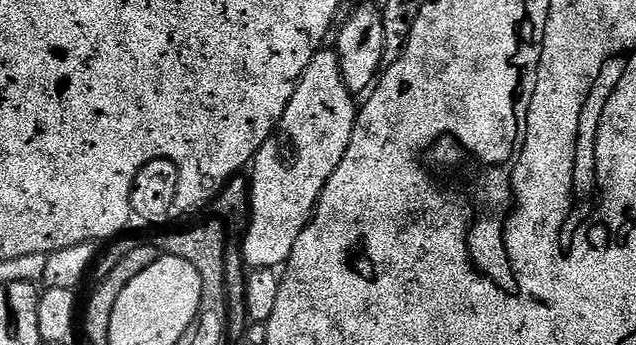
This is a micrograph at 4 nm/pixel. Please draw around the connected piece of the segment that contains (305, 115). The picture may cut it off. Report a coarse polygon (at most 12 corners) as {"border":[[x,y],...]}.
{"border":[[339,53],[295,83],[249,168],[248,269],[286,265],[349,150],[357,115]]}

